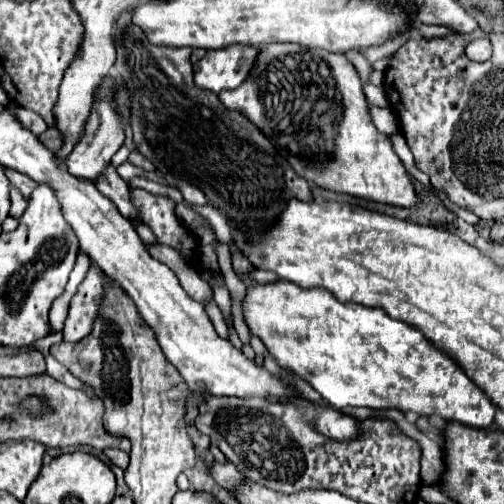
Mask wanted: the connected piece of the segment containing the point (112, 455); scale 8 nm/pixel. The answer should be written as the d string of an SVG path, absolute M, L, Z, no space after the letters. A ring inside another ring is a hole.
M109 449L105 451L106 456L112 460L112 463L121 469L125 470L129 464L129 454L118 450L118 449Z

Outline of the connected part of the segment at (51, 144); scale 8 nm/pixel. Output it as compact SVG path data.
M48 128L44 134L40 134L42 144L46 144L46 148L50 148L52 152L58 152L64 144L64 134L58 128Z

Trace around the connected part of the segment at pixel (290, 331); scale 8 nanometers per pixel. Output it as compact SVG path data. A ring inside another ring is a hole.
M286 280L274 284L256 284L248 288L242 302L244 318L252 334L256 334L278 366L302 376L328 404L336 408L366 406L374 410L396 408L400 412L416 412L420 416L440 416L446 422L460 422L468 428L492 428L496 406L466 376L462 366L436 348L418 328L390 318L382 308L366 308L360 304L342 304L322 288L304 290Z

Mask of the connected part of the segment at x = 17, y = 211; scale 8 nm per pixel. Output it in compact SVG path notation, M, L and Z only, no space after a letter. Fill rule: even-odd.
M10 186L10 202L12 202L12 208L10 208L10 216L14 216L14 218L20 218L22 216L22 212L26 210L26 198L18 192L18 188L14 188L14 186Z

